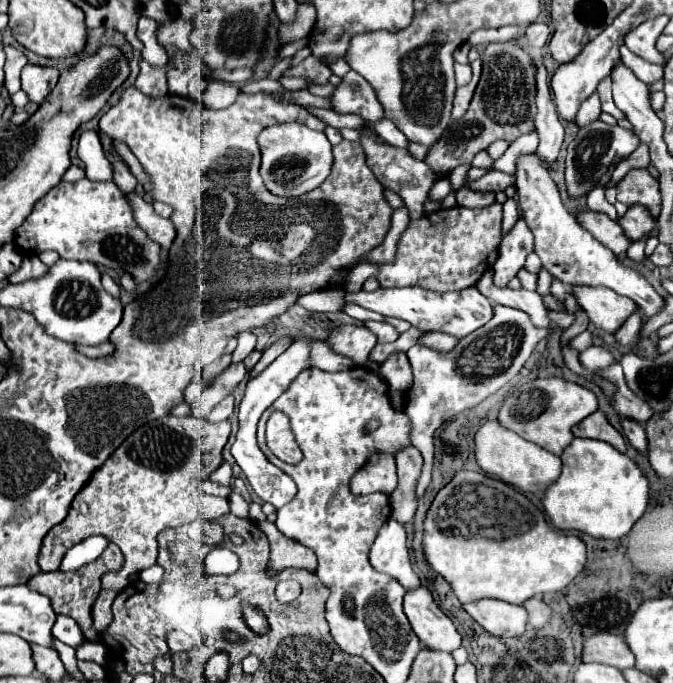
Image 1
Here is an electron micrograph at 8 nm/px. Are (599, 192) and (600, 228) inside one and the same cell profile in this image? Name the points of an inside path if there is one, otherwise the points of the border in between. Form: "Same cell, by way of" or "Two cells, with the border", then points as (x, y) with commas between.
Two cells, with the border (588, 207), (591, 210), (594, 210), (595, 212), (607, 214), (607, 216), (611, 220), (618, 221)

